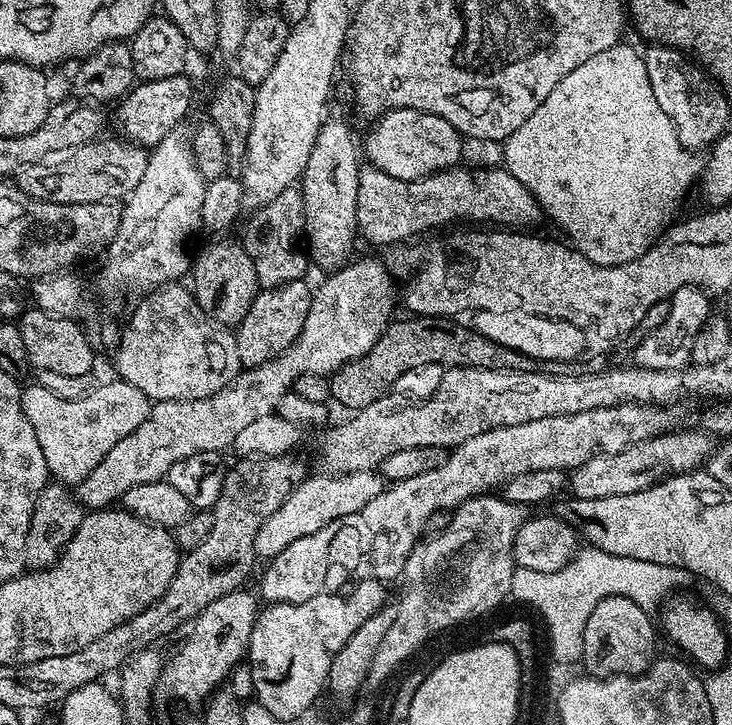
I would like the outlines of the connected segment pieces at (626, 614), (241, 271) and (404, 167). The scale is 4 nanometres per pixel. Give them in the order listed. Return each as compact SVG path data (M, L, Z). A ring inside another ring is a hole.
M611 596L598 602L598 606L594 606L594 610L586 622L584 631L584 644L587 647L587 653L582 657L583 671L589 676L607 678L610 676L637 676L647 670L658 656L658 652L656 652L658 628L657 625L656 628L652 625L652 620L648 616L651 616L649 609L638 606L638 602L630 602L630 598Z
M212 240L204 248L200 257L190 264L190 291L196 298L196 305L216 324L235 326L246 318L250 302L262 290L258 274L254 274L254 262L246 254L243 243L232 240Z
M392 108L373 124L376 125L369 130L368 137L364 142L362 140L363 155L366 160L368 155L367 163L371 167L394 178L417 180L457 167L461 163L460 155L464 152L465 141L459 130L438 114L426 114L413 108Z

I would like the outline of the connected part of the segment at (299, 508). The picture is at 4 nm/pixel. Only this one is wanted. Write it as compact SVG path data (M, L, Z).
M376 470L347 472L341 476L335 474L319 475L309 475L290 493L286 502L282 502L282 506L278 506L278 510L274 510L274 514L270 514L270 518L266 518L266 522L262 522L262 526L252 543L256 548L257 557L277 556L282 550L286 550L286 546L290 546L290 542L294 542L297 538L306 538L306 534L314 534L314 530L322 530L322 526L330 526L330 522L334 522L338 518L346 518L346 514L354 514L358 510L362 510L362 506L366 506L366 502L370 502L370 498L378 498L378 494L383 492L386 487L384 477Z

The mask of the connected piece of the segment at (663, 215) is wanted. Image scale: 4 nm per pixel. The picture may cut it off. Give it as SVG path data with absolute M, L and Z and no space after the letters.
M627 42L615 44L610 50L582 62L582 66L578 66L574 70L570 70L570 74L566 74L566 78L562 78L562 82L558 82L558 86L554 86L554 90L550 90L550 98L546 98L546 102L542 102L538 106L538 110L534 110L534 114L530 114L530 118L526 118L526 122L522 126L518 126L518 130L514 130L514 134L510 134L508 139L503 141L502 148L504 148L503 167L507 168L510 174L514 174L514 178L518 178L518 182L522 182L534 193L536 201L540 203L543 215L547 219L549 216L569 236L567 239L571 241L576 251L582 253L586 258L590 258L590 262L602 266L625 264L646 254L649 248L660 239L665 229L673 223L672 215L675 214L680 199L687 194L691 184L693 187L697 183L702 172L701 161L696 161L692 157L695 155L680 144L676 127L672 125L670 118L666 118L662 106L658 106L658 98L654 98L654 90L650 86L650 78L646 72L643 55L639 51L636 53Z

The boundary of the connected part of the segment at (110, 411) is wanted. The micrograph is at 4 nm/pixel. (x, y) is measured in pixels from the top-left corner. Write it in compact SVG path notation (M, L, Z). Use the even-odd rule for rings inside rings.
M112 378L109 384L97 383L92 391L73 401L58 398L58 394L50 394L50 390L35 382L29 384L29 388L21 391L20 405L30 426L34 426L34 438L38 438L38 446L42 446L49 477L65 486L79 486L94 466L98 466L126 434L134 434L150 414L148 396L142 394L138 386L130 386L119 378Z

